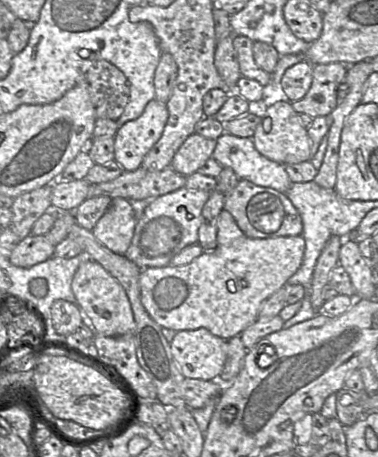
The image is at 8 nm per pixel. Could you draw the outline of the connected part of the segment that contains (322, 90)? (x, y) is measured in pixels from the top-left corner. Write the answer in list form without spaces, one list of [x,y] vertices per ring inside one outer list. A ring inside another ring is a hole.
[[[341,62],[314,65],[311,87],[301,100],[291,103],[293,109],[312,118],[329,117],[337,105],[338,87],[344,81],[348,67]]]

